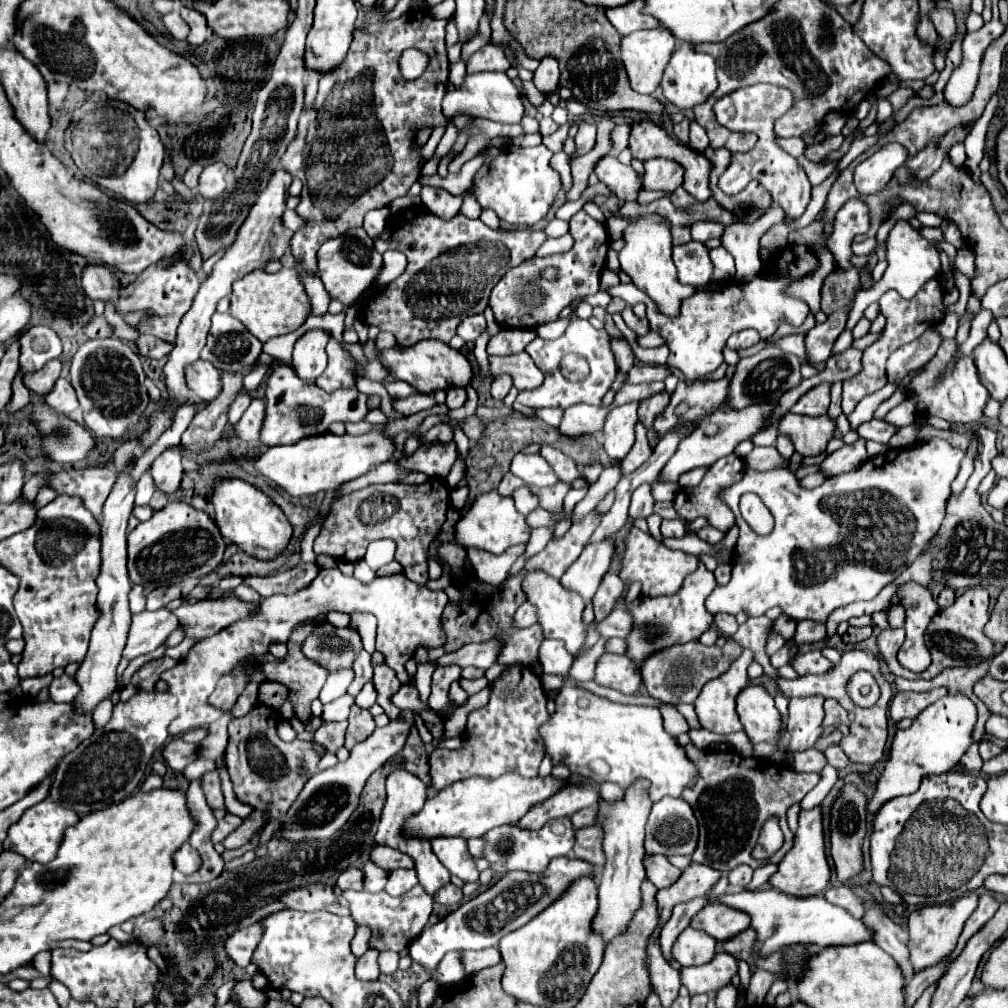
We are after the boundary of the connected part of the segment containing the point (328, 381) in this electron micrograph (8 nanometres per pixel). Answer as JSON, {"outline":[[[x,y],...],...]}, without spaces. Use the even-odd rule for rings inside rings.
{"outline":[[[331,339],[327,343],[327,369],[323,371],[323,375],[319,375],[315,379],[315,383],[331,393],[337,389],[349,389],[355,383],[355,359],[351,357],[351,353],[347,349],[343,349],[343,345],[335,339]]]}

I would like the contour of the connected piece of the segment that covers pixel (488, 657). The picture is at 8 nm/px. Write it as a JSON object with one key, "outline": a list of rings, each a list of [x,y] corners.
{"outline":[[[485,641],[483,645],[463,645],[463,649],[447,653],[435,661],[435,665],[459,665],[459,667],[481,667],[489,669],[499,655],[501,643],[499,641]]]}

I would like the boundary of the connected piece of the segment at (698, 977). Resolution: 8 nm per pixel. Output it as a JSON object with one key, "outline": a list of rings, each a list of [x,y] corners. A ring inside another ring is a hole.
{"outline":[[[725,951],[715,953],[715,961],[697,967],[681,969],[681,983],[689,989],[689,995],[711,993],[725,987],[733,975],[739,973],[737,959]]]}

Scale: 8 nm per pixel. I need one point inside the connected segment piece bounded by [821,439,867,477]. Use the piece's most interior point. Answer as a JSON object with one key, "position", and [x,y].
{"position":[848,457]}

